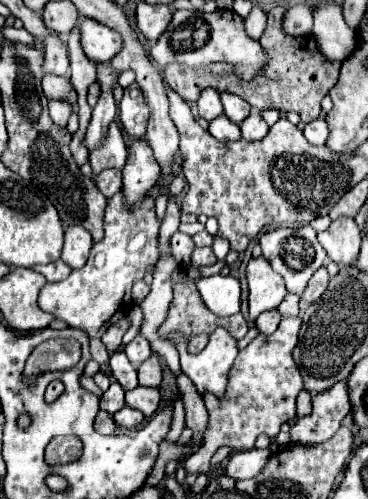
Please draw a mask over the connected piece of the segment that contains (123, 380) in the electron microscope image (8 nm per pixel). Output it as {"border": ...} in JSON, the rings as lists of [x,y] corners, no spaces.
{"border":[[[118,350],[116,354],[112,354],[110,358],[110,368],[112,368],[112,376],[118,380],[118,384],[124,390],[132,390],[138,386],[138,374],[136,368],[130,364],[130,360],[126,358],[126,354],[122,350]]]}

